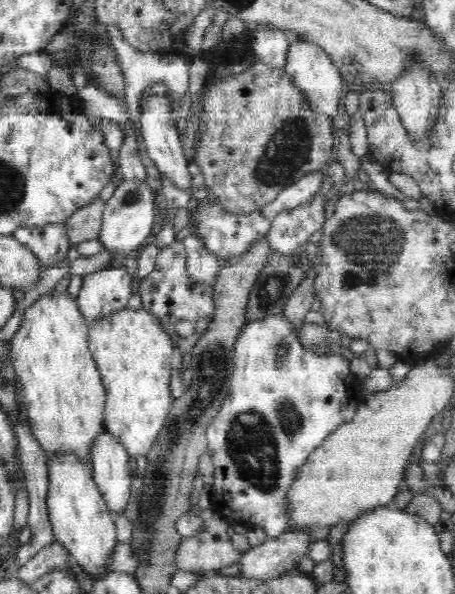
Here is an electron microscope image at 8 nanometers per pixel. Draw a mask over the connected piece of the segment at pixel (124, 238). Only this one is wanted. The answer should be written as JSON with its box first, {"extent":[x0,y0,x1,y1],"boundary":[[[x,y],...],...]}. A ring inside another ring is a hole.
{"extent":[97,179,155,254],"boundary":[[[124,179],[104,203],[101,231],[97,239],[105,250],[129,254],[146,244],[155,223],[155,193],[149,183]]]}

